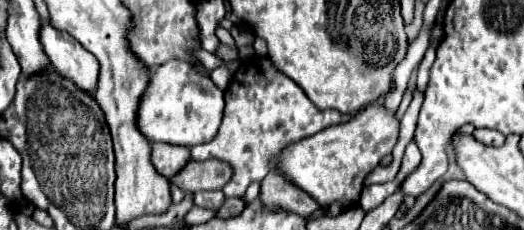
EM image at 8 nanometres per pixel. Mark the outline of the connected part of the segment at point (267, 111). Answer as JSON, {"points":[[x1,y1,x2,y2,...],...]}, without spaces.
{"points":[[251,57,241,61,241,67,233,73,231,85,225,91,225,113,215,139,211,139,211,143,193,147,191,159,205,161,215,157,229,163,233,175,225,185,225,195,241,197,249,183,261,181,269,173,267,159,271,159,275,151,281,151,287,143,309,137,325,127,347,123,365,109,367,107,349,115,341,115,333,109,319,111,309,101,305,91,301,91,301,87,295,85,295,81,279,73,267,57]]}

